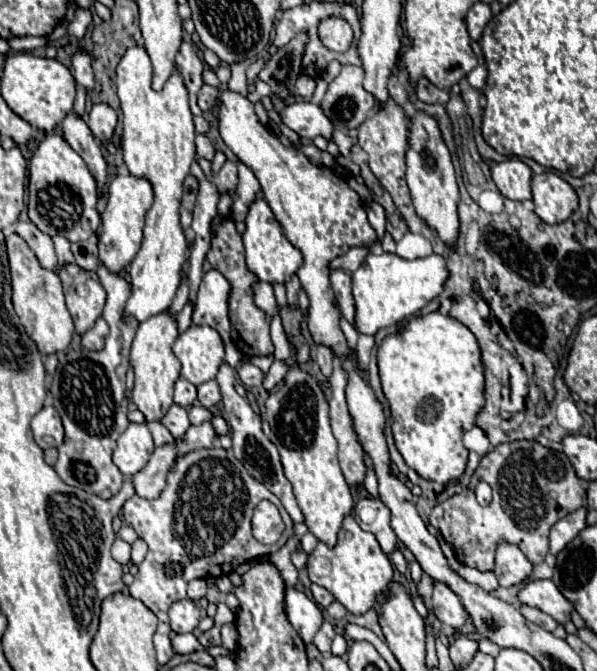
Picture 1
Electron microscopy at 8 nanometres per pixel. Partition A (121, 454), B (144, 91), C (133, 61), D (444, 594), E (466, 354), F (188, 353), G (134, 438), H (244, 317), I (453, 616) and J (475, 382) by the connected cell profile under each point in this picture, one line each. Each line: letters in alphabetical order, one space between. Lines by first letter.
A G
B C
D I
E J
F
H

